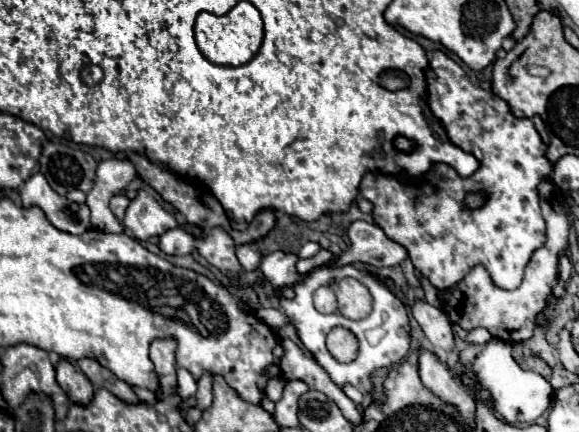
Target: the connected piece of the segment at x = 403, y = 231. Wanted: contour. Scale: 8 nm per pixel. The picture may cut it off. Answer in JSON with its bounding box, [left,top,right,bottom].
[361,52,553,290]

